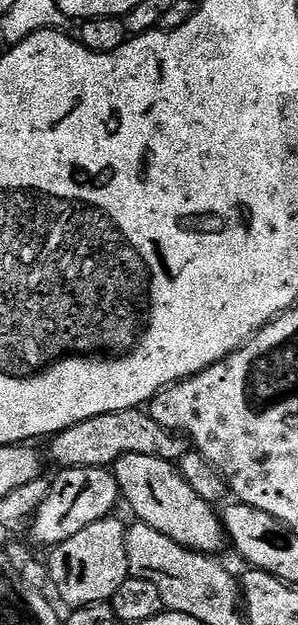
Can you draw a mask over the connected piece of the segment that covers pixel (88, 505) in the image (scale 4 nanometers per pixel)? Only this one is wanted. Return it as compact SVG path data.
M64 468L53 477L51 490L45 495L45 503L41 503L41 507L35 512L35 520L29 526L29 533L35 536L36 546L60 545L65 543L65 539L73 539L77 531L85 531L89 523L112 516L116 512L115 504L120 504L120 501L119 484L110 468Z

